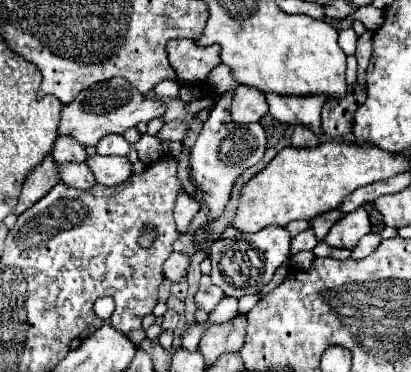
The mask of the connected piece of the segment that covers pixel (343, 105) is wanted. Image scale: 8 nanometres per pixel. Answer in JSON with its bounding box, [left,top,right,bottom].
[321,81,367,139]

